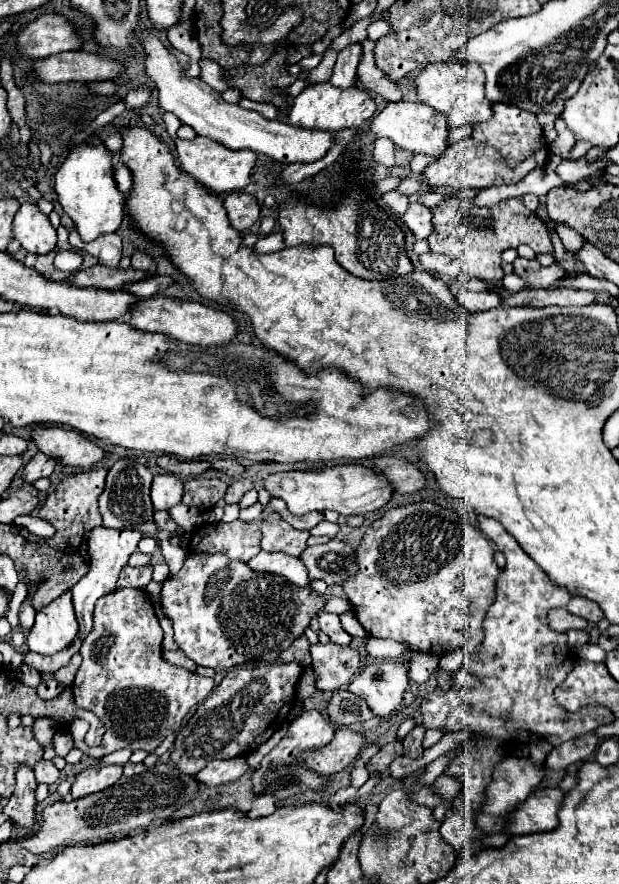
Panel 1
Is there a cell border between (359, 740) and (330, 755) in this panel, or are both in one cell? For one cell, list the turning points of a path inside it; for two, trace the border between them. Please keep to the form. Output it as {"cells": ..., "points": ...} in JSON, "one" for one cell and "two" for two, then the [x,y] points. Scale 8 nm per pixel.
{"cells":"one","points":[[344,751]]}

